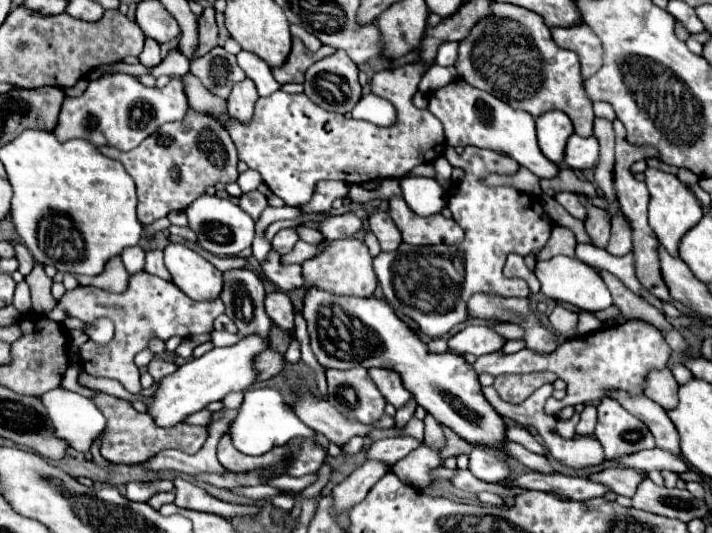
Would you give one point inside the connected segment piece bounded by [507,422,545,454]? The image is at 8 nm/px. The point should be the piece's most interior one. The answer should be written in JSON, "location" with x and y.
{"location":[518,433]}

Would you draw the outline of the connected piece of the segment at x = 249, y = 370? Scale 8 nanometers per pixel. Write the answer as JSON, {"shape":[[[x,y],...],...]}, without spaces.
{"shape":[[[251,334],[251,336],[241,336],[241,340],[235,346],[213,348],[205,356],[189,360],[175,374],[169,374],[157,382],[153,402],[147,404],[147,414],[153,418],[155,426],[171,428],[183,422],[187,416],[203,410],[207,404],[215,400],[223,400],[225,394],[251,388],[257,376],[253,368],[253,360],[265,348],[269,348],[269,344],[261,340],[257,334]]]}

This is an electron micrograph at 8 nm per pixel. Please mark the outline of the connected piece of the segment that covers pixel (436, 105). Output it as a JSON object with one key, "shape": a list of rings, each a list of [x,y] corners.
{"shape":[[[461,78],[435,90],[429,96],[429,110],[443,124],[445,140],[453,148],[473,144],[477,148],[487,148],[487,150],[505,154],[505,156],[517,160],[521,166],[529,168],[537,176],[555,178],[559,174],[559,168],[553,162],[549,162],[537,146],[535,118],[529,112],[513,110],[509,104],[501,102],[493,94],[477,90]]]}

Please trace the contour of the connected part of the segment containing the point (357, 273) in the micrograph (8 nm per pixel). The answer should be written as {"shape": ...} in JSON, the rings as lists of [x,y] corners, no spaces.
{"shape":[[[345,238],[345,240],[333,240],[329,246],[317,254],[313,260],[307,260],[303,264],[303,276],[305,286],[317,286],[321,290],[333,292],[333,294],[347,294],[347,296],[373,296],[377,286],[377,276],[373,274],[373,258],[365,246],[365,242],[357,238]]]}

